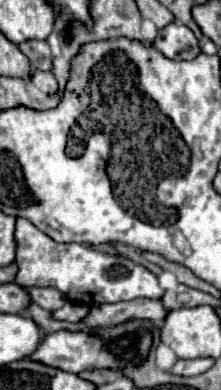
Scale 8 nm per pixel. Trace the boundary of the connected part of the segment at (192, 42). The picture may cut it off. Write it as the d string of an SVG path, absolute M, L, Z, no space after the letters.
M168 24L160 30L158 38L154 40L154 46L172 60L192 60L200 54L198 40L194 32L184 24Z

